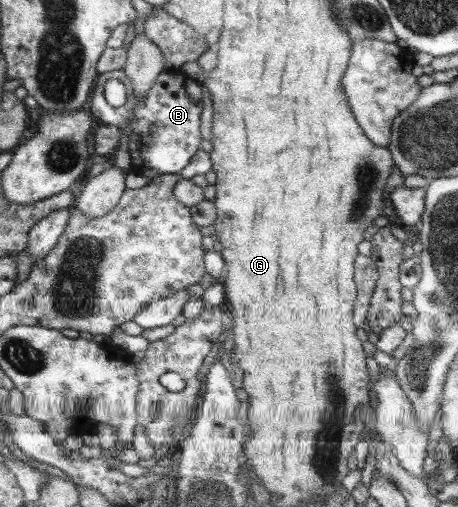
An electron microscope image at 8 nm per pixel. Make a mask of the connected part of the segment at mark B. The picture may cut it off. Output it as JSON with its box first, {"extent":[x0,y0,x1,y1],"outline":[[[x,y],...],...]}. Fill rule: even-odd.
{"extent":[91,69,202,179],"outline":[[[121,69],[102,73],[93,86],[91,110],[93,118],[107,126],[116,126],[123,136],[127,136],[127,148],[131,159],[130,172],[154,179],[164,174],[179,174],[187,166],[191,156],[199,150],[199,114],[201,114],[202,85],[185,76],[179,69],[161,72],[146,92],[144,101],[138,101],[131,88],[129,78]],[[115,79],[128,87],[128,95],[123,106],[113,108],[103,98],[105,80]]]}

